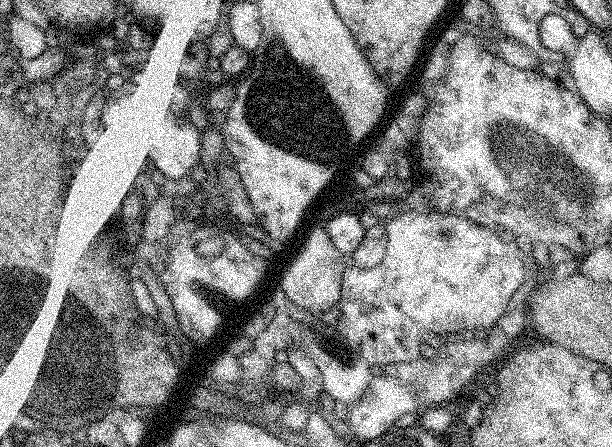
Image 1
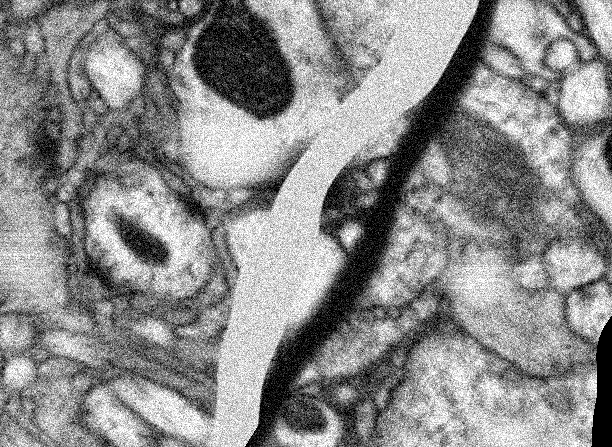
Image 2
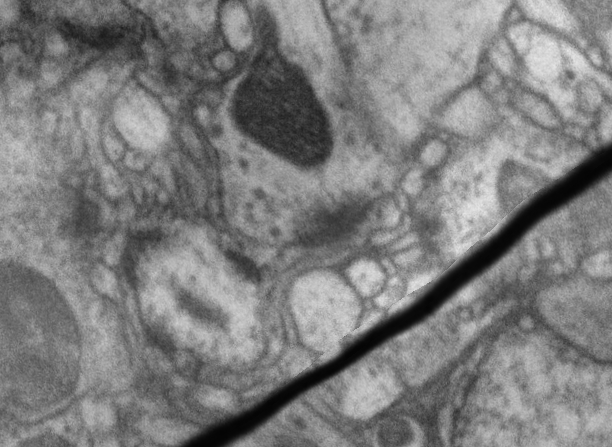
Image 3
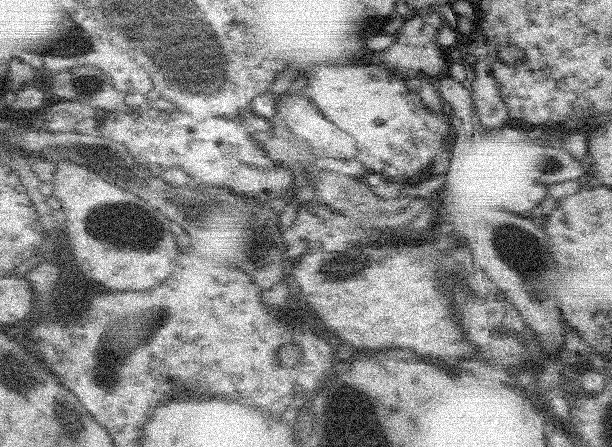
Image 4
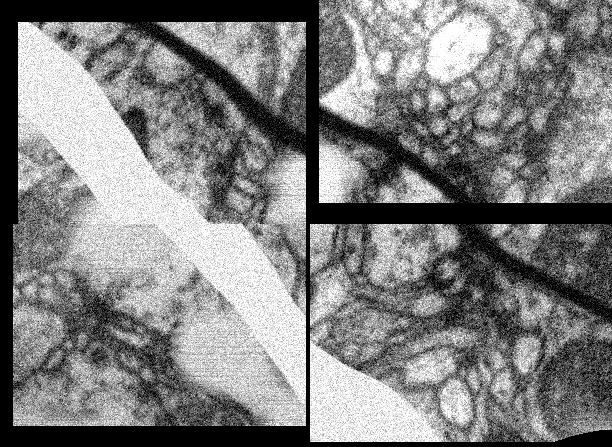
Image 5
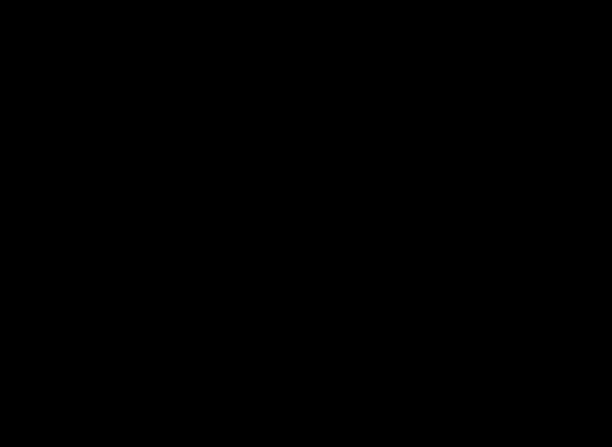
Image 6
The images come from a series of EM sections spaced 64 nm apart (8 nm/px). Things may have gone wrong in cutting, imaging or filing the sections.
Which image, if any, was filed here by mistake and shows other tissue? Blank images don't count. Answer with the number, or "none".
4

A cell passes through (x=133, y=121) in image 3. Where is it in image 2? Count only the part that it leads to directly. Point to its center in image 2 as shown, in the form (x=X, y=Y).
(x=117, y=76)

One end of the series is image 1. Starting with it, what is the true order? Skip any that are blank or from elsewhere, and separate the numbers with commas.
1, 2, 3, 5

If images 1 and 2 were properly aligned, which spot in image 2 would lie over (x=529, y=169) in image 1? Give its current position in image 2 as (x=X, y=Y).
(x=476, y=162)

